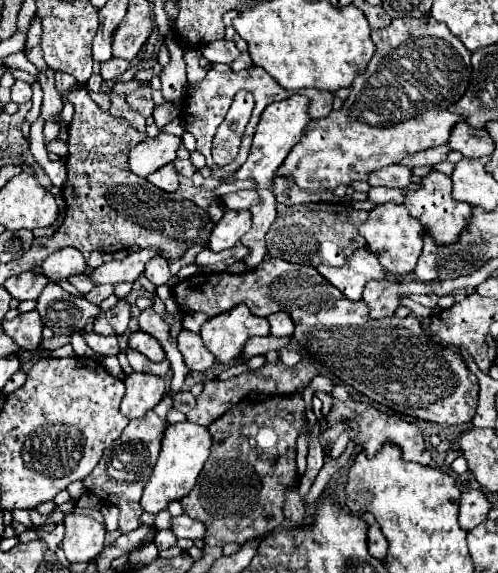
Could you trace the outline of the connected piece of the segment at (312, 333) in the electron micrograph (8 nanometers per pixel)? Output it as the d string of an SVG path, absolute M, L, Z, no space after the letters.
M264 259L260 267L248 273L198 273L186 281L180 281L172 289L174 301L180 305L184 313L202 311L210 317L230 311L232 307L244 303L256 317L268 317L276 311L286 311L294 325L294 339L300 343L304 353L324 365L336 379L352 385L356 391L366 395L368 399L414 419L434 421L440 425L462 425L472 421L478 407L478 379L472 371L468 371L462 357L458 357L448 347L440 345L424 331L420 319L416 315L408 315L404 319L386 317L386 319L368 319L368 309L364 301L346 299L336 287L326 283L322 275L312 265L294 265L284 259Z

